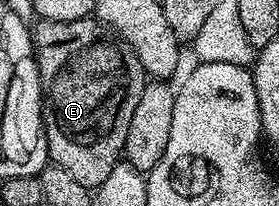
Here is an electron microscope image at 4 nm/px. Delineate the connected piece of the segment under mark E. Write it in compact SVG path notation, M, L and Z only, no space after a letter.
M94 17L77 21L39 19L36 24L33 42L43 86L47 158L54 166L66 169L81 185L97 189L120 162L129 121L133 121L133 109L137 109L148 76L141 61L133 54L124 54L120 44Z

